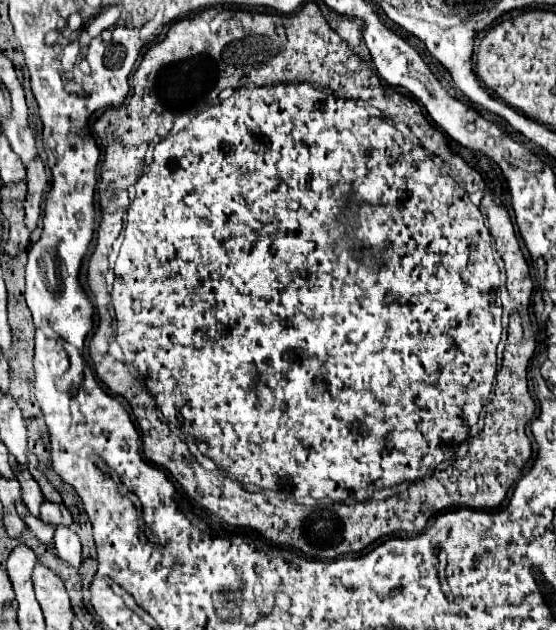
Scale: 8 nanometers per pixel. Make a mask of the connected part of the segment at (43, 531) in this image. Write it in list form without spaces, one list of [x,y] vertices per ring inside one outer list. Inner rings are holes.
[[[23,502],[17,504],[17,514],[21,516],[21,520],[27,524],[27,528],[37,536],[39,542],[43,542],[45,546],[51,546],[53,544],[53,534],[55,534],[55,528],[51,524],[45,524],[43,520],[39,518],[33,518],[29,516],[29,510],[25,508]]]

